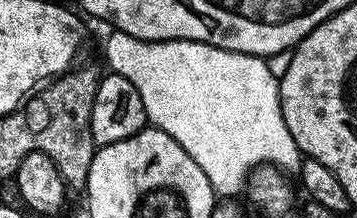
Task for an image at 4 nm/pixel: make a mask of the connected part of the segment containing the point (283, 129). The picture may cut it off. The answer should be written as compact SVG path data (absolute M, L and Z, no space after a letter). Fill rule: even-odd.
M114 29L111 35L106 39L106 63L111 72L116 75L122 75L128 81L132 81L132 85L136 85L136 93L140 93L140 101L144 101L144 109L146 110L147 120L159 131L168 133L177 141L184 149L184 153L188 153L188 157L192 157L192 161L196 161L196 165L200 165L200 169L204 169L204 177L208 177L208 181L212 185L212 189L222 197L234 197L241 192L246 186L246 179L251 171L256 167L262 166L263 163L271 163L273 167L279 167L287 173L298 173L302 170L302 160L304 158L302 151L296 145L296 141L292 137L292 133L288 133L288 125L282 116L282 98L278 92L278 81L276 77L272 77L272 73L268 73L268 65L265 58L256 55L241 55L235 51L225 51L219 47L213 47L207 43L194 43L190 39L137 39L128 33Z

